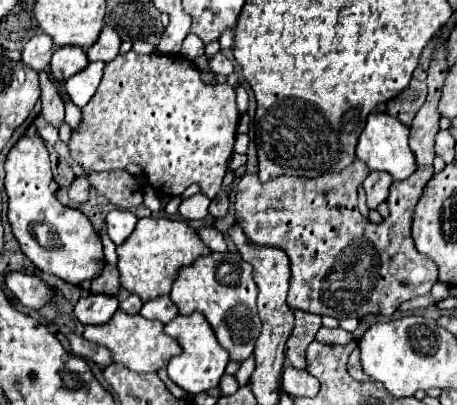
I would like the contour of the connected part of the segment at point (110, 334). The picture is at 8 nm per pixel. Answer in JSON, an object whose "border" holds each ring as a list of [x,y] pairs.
{"border":[[[118,310],[114,314],[114,318],[110,318],[110,322],[106,322],[102,326],[86,326],[84,338],[108,348],[112,352],[112,360],[116,364],[126,366],[132,372],[156,372],[160,368],[164,368],[172,356],[178,356],[182,352],[178,342],[174,338],[166,336],[162,328],[164,328],[164,324],[158,320],[146,320],[140,314],[130,316],[122,310]]]}

